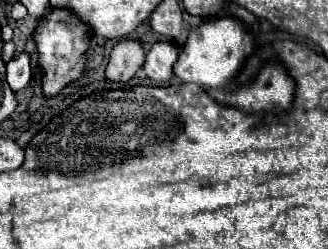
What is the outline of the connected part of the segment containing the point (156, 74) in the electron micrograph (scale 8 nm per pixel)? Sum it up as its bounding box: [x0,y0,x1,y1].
[145,41,179,81]

